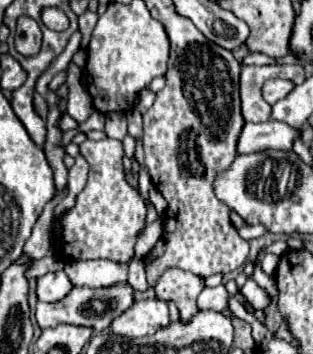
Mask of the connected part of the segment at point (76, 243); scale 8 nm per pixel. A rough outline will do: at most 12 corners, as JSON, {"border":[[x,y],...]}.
{"border":[[86,139],[90,175],[62,219],[68,259],[134,257],[146,205],[122,141]]}

